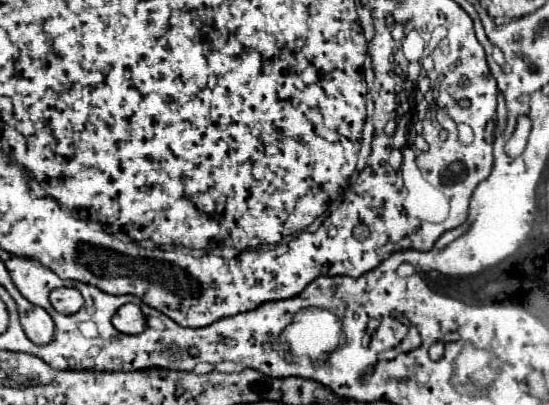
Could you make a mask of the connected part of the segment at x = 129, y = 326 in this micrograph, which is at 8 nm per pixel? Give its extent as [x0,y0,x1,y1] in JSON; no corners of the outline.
[111,304,145,334]

